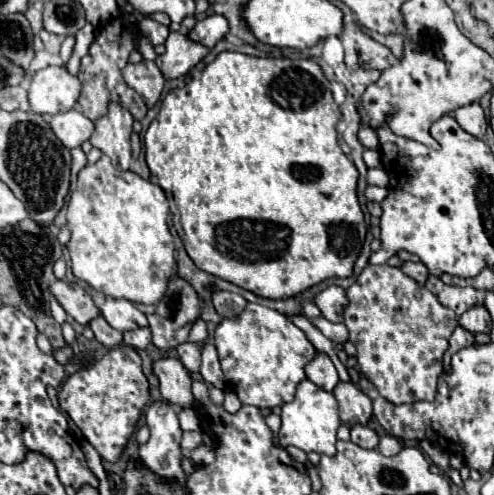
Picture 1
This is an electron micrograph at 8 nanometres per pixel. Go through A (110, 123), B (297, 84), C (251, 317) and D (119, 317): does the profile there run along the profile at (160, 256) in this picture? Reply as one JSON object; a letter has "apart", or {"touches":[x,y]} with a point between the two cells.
{"A":{"touches":[114,165]},"B":{"touches":[167,201]},"C":"apart","D":{"touches":[123,298]}}

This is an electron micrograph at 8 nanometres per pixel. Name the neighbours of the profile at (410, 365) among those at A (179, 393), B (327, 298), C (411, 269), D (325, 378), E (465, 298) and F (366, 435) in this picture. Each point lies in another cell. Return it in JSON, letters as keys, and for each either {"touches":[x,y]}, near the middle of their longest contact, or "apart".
{"A":"apart","B":{"touches":[344,306]},"C":{"touches":[410,277]},"D":"apart","E":{"touches":[440,301]},"F":"apart"}

